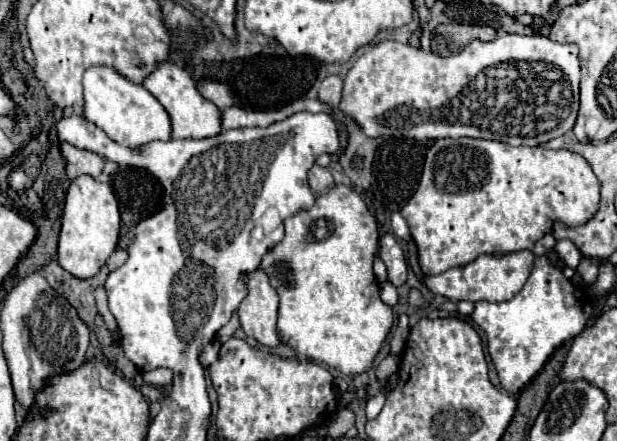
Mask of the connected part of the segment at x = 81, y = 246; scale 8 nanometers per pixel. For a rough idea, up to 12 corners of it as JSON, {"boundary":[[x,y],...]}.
{"boundary":[[90,175],[66,193],[58,263],[78,279],[114,253],[120,209]]}

